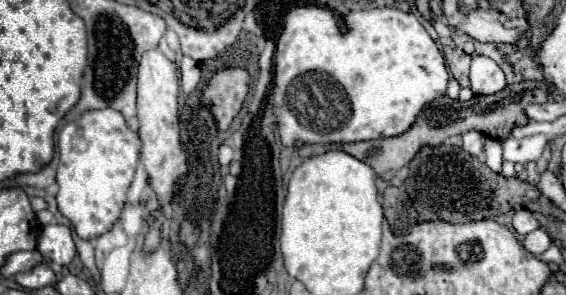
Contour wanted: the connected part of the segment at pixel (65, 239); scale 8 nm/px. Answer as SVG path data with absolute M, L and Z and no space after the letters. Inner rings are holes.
M45 225L37 243L37 251L51 263L69 265L77 253L71 229L65 225Z

